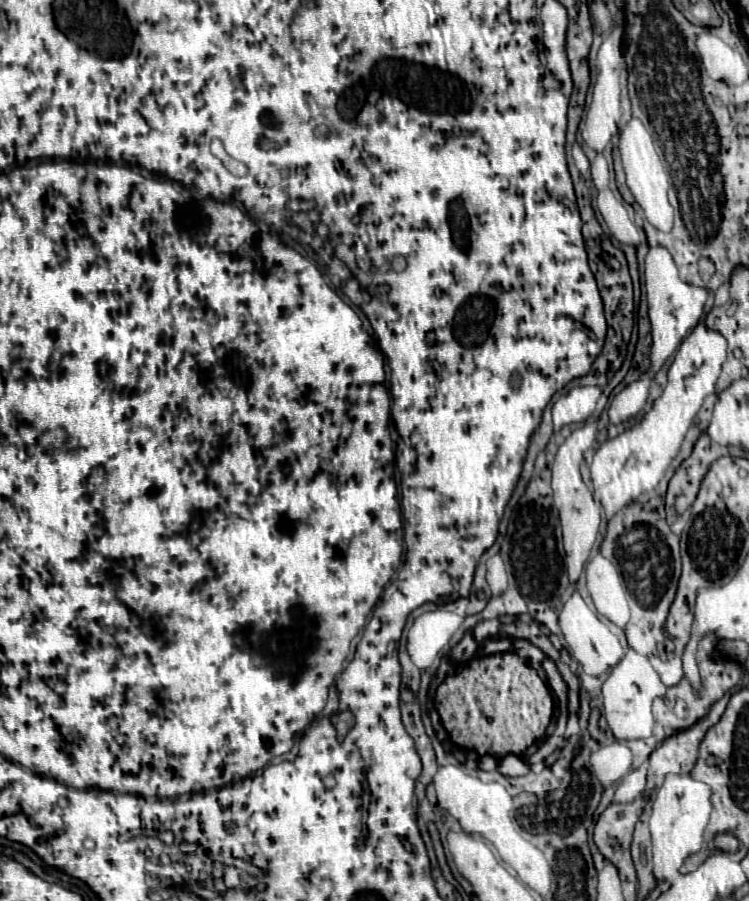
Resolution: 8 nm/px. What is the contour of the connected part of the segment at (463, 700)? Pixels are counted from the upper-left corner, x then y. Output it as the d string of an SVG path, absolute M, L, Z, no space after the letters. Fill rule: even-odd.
M503 652L475 658L459 672L449 674L437 688L435 706L449 738L457 746L501 760L505 754L525 752L545 734L553 712L553 698L527 662L515 652Z

